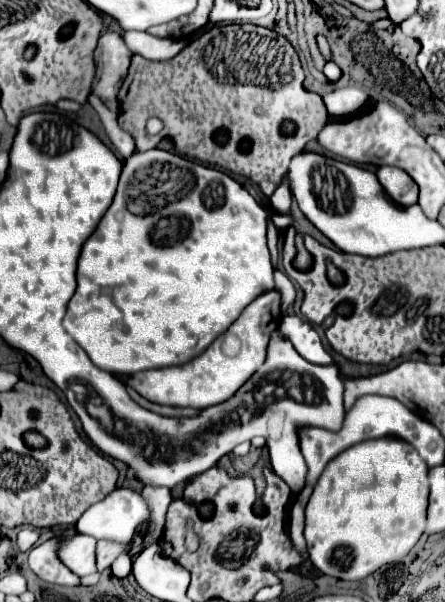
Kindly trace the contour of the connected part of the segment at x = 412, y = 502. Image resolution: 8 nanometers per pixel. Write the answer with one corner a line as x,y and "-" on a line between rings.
372,439
348,447
322,471
306,505
304,537
316,569
346,581
360,581
388,563
398,563
418,543
426,525
428,465
400,439

